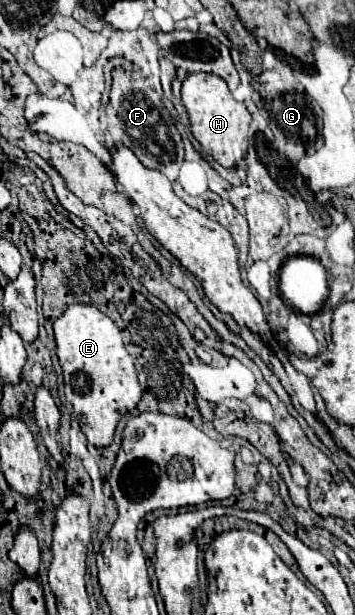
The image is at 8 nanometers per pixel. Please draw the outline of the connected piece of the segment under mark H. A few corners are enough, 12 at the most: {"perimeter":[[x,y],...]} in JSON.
{"perimeter":[[187,75],[193,137],[219,165],[247,155],[251,115],[221,77]]}

